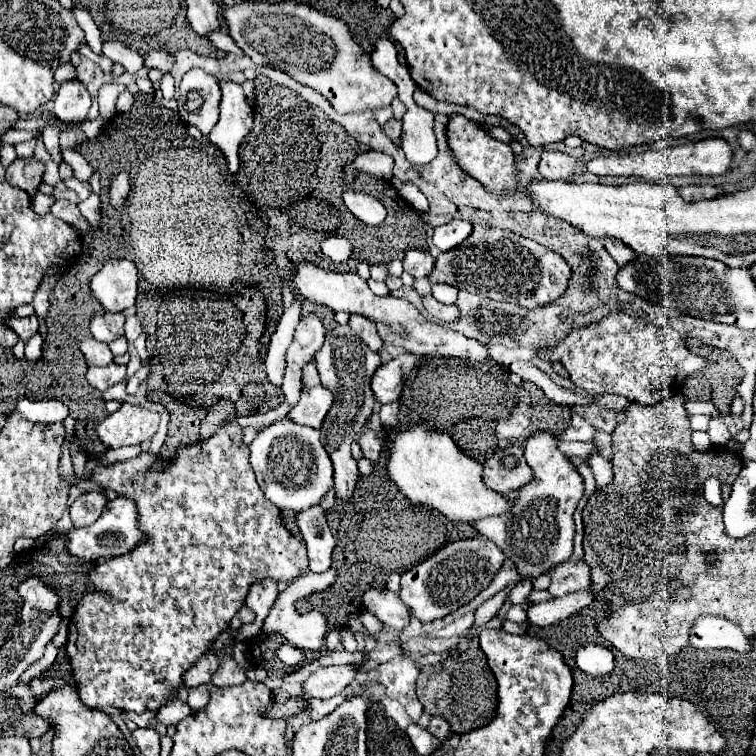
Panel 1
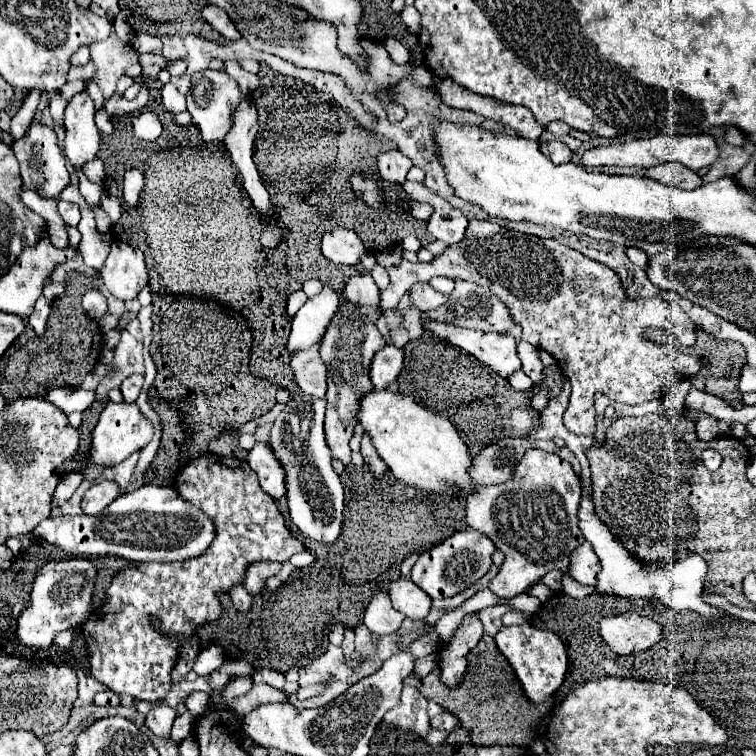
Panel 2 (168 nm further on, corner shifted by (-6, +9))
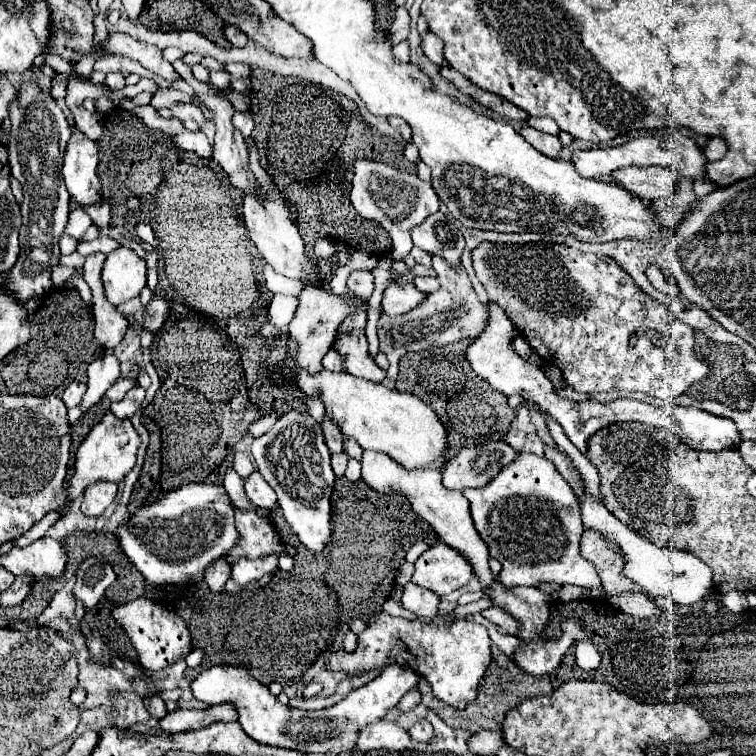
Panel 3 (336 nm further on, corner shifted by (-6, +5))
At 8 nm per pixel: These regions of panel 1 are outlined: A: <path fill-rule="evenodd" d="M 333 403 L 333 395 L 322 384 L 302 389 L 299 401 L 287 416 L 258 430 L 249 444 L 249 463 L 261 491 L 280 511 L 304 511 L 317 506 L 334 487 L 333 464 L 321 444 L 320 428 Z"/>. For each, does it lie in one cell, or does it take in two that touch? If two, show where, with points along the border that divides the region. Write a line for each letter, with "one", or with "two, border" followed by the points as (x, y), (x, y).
A: two, border (285, 416), (299, 425), (310, 426), (319, 430)

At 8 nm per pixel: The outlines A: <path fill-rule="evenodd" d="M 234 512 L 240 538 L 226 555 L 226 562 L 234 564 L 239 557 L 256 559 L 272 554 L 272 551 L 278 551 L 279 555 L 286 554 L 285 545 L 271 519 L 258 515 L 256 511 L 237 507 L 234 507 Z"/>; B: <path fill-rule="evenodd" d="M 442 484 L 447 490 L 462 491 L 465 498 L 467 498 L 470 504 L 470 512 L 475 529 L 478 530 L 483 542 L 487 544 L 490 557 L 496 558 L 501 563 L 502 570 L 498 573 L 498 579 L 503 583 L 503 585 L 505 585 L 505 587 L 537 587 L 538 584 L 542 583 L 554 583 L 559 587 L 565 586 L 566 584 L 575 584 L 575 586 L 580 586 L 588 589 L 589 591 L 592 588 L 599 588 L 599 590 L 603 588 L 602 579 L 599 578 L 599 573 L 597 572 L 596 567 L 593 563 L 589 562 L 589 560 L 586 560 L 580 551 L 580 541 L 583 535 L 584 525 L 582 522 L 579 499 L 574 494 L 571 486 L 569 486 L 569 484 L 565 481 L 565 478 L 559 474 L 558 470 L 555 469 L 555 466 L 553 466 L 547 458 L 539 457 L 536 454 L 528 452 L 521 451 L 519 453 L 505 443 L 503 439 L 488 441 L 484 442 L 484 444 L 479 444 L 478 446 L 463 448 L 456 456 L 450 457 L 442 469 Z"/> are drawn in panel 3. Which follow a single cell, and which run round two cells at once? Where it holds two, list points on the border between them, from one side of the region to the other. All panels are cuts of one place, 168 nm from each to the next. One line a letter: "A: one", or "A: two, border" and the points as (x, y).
A: one
B: two, border (518, 452), (488, 482), (479, 487), (466, 487), (461, 490)

